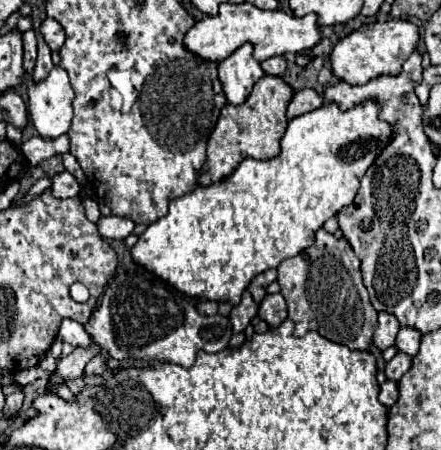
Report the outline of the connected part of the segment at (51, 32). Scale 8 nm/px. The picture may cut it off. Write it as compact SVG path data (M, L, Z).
M53 18L43 20L43 22L39 24L37 32L43 36L43 40L47 42L47 46L49 46L51 52L57 52L57 50L61 48L61 44L65 42L65 32L63 32L61 24L59 24L57 20L53 20Z

